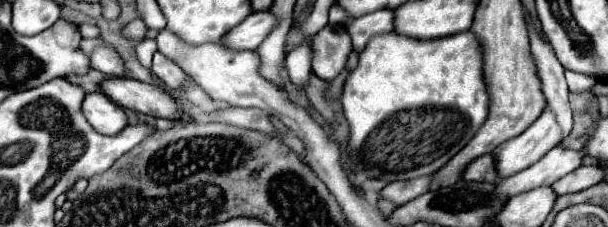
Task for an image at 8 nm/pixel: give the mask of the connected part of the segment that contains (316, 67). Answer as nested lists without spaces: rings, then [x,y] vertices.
[[[325,25],[325,29],[313,37],[313,73],[325,81],[333,81],[345,69],[351,51],[353,45],[349,41],[349,33],[345,33],[345,25]]]

